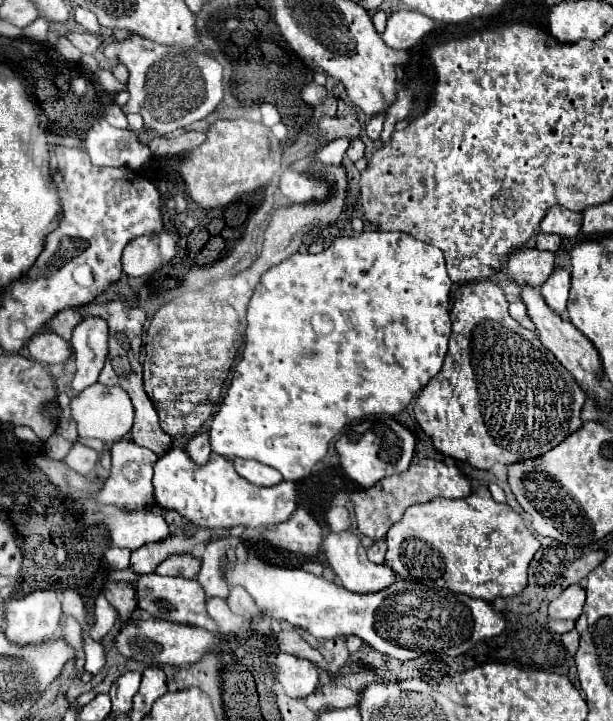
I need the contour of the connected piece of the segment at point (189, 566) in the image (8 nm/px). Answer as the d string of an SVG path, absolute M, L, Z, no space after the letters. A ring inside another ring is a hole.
M176 553L170 555L168 559L164 559L158 567L156 573L158 575L174 575L174 577L186 577L186 579L194 579L200 571L202 561L196 559L190 553Z

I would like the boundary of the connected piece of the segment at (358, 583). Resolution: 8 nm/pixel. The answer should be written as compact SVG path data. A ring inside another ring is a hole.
M330 531L330 533L326 533L322 539L322 549L324 549L326 561L332 567L334 575L340 579L342 587L346 587L348 591L356 591L356 593L382 591L396 581L396 575L392 575L392 569L388 569L386 565L376 565L376 563L368 561L366 549L362 547L360 537L352 531L342 531L342 533Z

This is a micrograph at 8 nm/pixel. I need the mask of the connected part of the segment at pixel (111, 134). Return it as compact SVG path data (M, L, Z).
M104 119L88 131L84 147L92 163L100 167L126 167L138 173L152 161L150 149L138 141L134 131L116 129Z

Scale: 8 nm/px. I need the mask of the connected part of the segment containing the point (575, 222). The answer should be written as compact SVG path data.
M552 207L546 211L540 231L556 233L560 237L576 237L582 227L582 213L574 213L562 207Z

